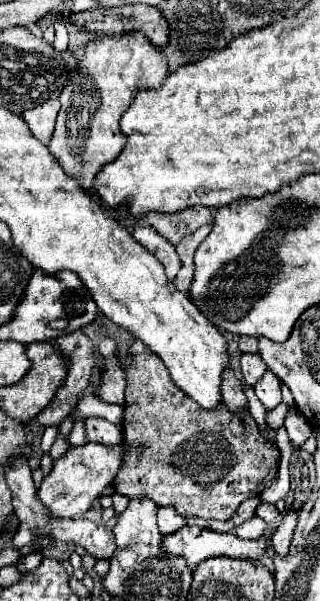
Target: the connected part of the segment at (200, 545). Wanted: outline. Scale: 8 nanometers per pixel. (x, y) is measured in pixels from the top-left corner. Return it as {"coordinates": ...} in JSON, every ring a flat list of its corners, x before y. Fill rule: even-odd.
{"coordinates":[[183,526,179,532,165,536,163,546,169,554,179,554,187,560,189,568,213,556,249,558,255,560,265,550,265,538,241,540,233,534,219,534,213,530,201,530,197,526]]}

